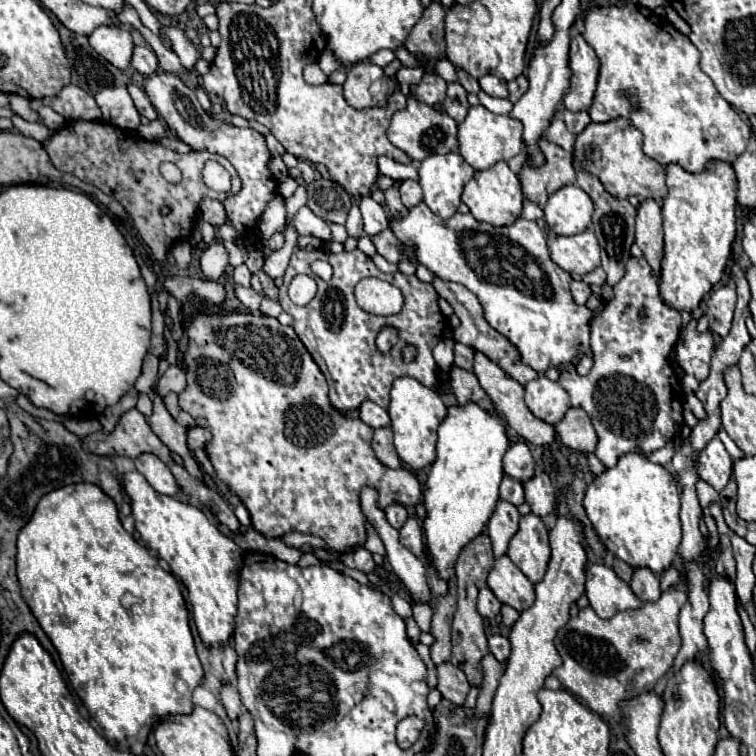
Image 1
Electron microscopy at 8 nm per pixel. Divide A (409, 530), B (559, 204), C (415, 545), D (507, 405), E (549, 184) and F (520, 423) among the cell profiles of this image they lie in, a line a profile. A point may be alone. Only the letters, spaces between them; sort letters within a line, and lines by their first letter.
A C
B
D F
E

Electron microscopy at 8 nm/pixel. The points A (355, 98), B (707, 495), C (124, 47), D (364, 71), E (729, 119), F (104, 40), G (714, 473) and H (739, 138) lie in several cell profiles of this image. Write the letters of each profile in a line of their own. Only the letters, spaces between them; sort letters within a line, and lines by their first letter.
A D
B
C F
E H
G

